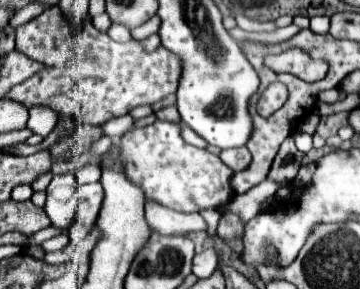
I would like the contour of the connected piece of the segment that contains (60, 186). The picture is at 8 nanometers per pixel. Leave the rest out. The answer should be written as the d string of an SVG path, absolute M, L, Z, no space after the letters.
M62 173L62 175L54 175L46 193L48 193L48 199L46 199L46 213L52 221L54 227L60 227L60 229L68 229L74 221L74 215L76 215L76 207L78 207L78 199L76 199L76 177L74 173Z

